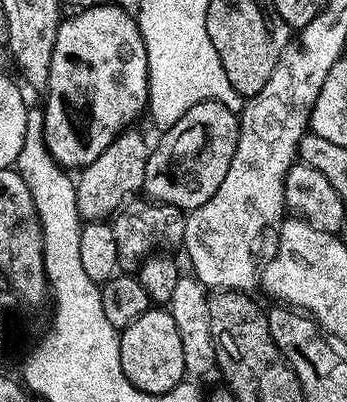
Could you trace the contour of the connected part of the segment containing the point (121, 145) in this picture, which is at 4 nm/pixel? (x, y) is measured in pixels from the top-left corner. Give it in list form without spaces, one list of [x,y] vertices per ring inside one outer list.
[[[135,130],[120,132],[105,150],[93,162],[89,162],[86,168],[78,173],[75,180],[77,190],[77,210],[79,218],[84,222],[106,221],[115,216],[142,189],[145,182],[145,166],[149,153],[149,141]]]

